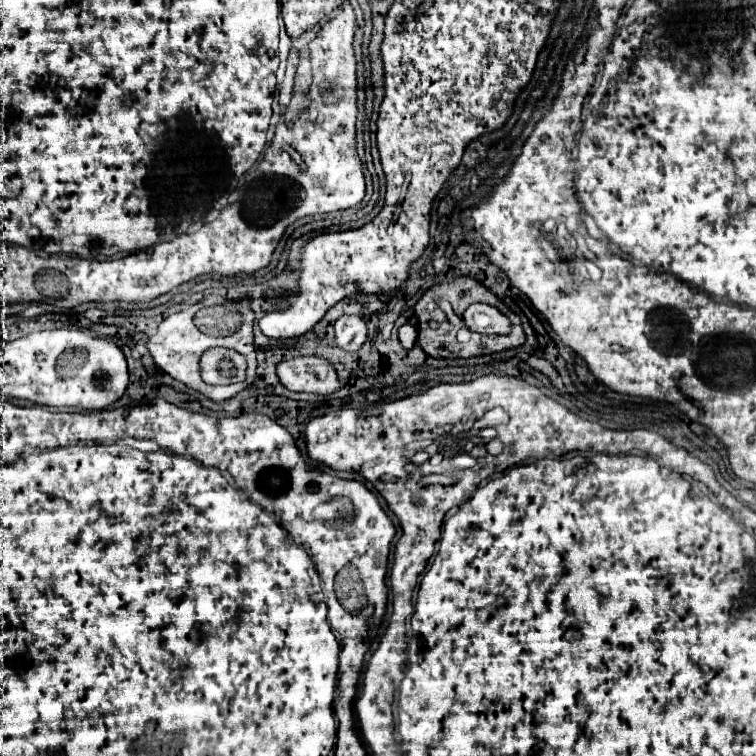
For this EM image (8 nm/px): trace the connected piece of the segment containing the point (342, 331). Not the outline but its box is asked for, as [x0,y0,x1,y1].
[336,317,368,351]

